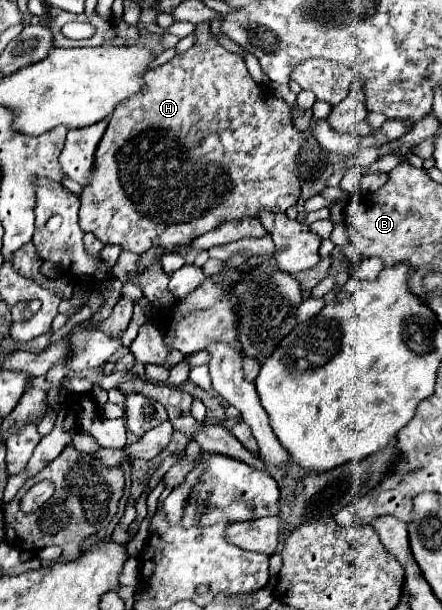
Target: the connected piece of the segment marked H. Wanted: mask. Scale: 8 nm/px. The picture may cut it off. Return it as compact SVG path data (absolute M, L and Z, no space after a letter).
M195 25L195 45L181 53L175 55L171 61L165 65L147 71L145 77L145 87L143 93L135 93L135 97L129 97L127 101L121 101L115 111L111 113L111 121L107 125L107 131L103 133L99 141L99 149L95 151L95 173L91 177L91 185L83 187L81 193L81 209L79 209L79 225L83 231L91 231L101 243L113 243L121 245L123 249L129 249L133 253L145 253L147 249L153 247L163 247L171 251L173 247L187 245L195 237L219 227L221 223L233 221L233 219L243 219L243 217L257 217L259 211L281 211L285 213L291 205L297 205L299 199L299 179L297 179L297 155L301 151L301 139L303 135L293 127L291 123L291 107L273 95L273 91L257 85L247 67L245 61L239 53L231 53L225 47L217 43L213 33L209 31L209 25Z

